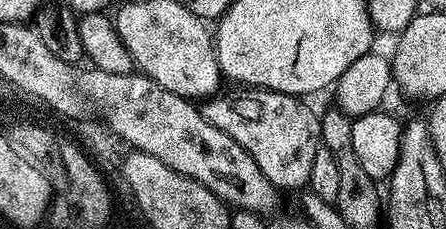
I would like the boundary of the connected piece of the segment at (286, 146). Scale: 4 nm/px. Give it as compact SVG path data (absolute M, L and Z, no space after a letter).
M240 88L237 94L225 94L219 92L212 97L203 99L200 111L214 128L222 128L230 140L242 144L250 156L254 156L254 164L262 168L262 176L270 180L270 184L275 186L277 191L293 190L299 192L308 186L310 172L314 169L314 156L322 149L320 140L320 114L312 111L307 106L307 101L301 100L295 94L283 94L277 90L261 90L259 88Z

